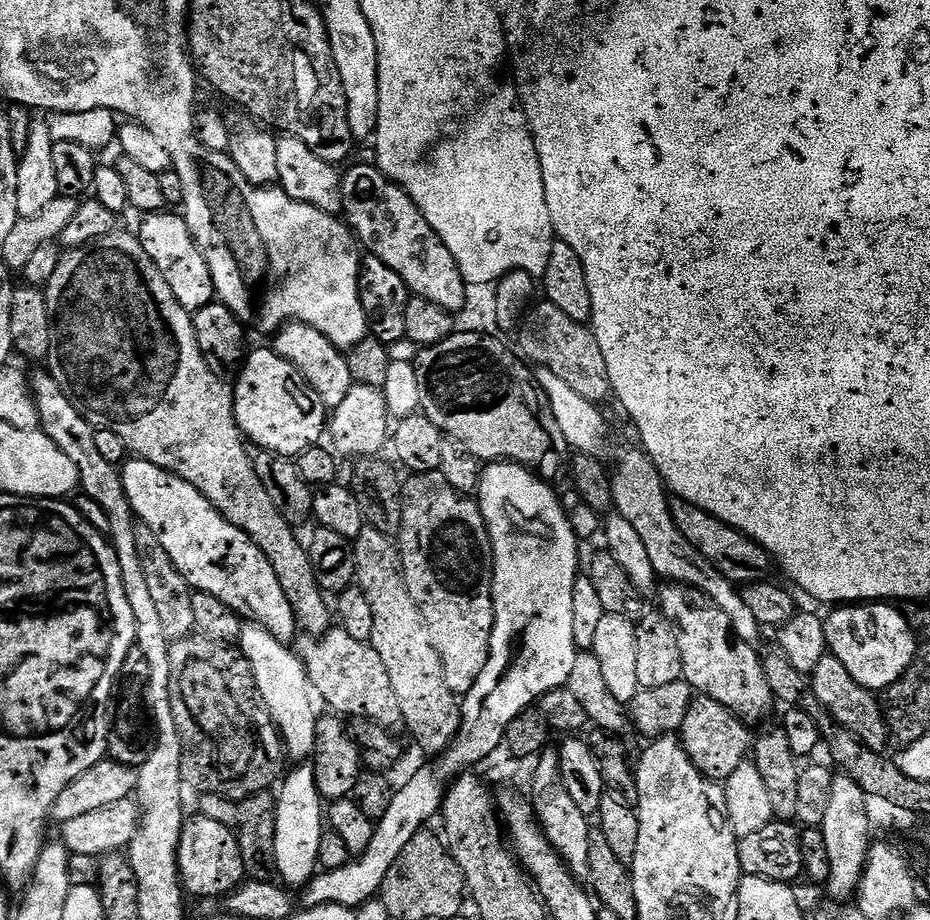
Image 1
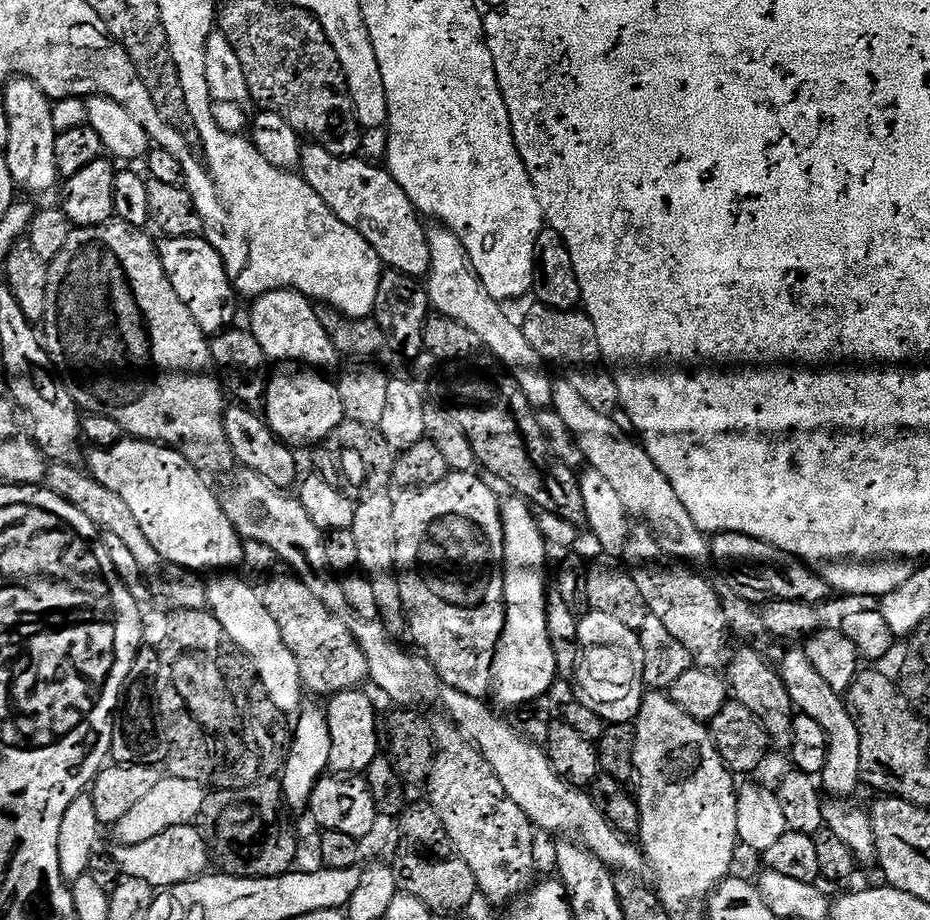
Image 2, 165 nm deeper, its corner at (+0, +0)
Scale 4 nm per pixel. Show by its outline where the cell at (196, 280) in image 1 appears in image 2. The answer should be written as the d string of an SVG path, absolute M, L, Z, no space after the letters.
M200 236L168 238L159 245L160 261L174 286L174 294L190 310L194 322L205 334L220 334L233 327L236 316L238 293L232 286L232 280L224 269L224 260Z

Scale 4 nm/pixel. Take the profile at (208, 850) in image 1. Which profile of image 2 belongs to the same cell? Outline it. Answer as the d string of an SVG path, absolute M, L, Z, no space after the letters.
M195 823L170 826L170 830L162 830L162 834L154 834L154 838L149 838L146 842L116 844L110 854L114 862L118 862L121 876L142 878L142 882L157 890L199 880L209 871L208 864L210 865L208 841Z

